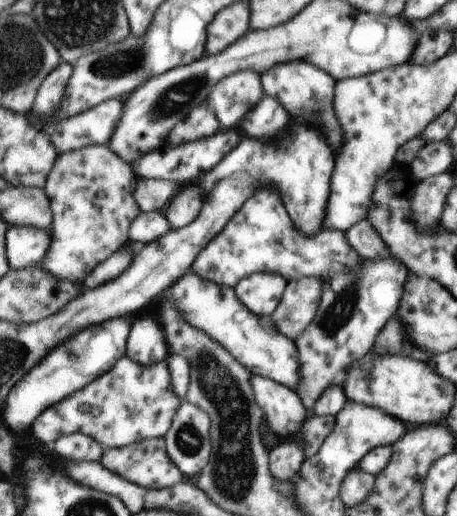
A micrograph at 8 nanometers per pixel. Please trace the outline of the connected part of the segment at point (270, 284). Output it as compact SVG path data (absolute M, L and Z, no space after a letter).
M258 272L242 278L233 289L249 310L271 316L283 296L286 283L280 274Z

